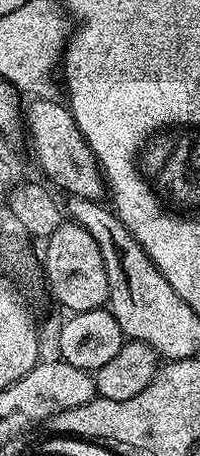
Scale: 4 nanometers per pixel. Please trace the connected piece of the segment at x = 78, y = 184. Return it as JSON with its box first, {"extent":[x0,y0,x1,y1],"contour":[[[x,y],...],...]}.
{"extent":[24,99,104,200],"contour":[[[34,99],[29,102],[30,106],[25,106],[24,129],[26,133],[30,132],[30,149],[34,152],[34,161],[42,168],[43,175],[47,177],[45,180],[51,186],[59,185],[70,197],[99,200],[104,193],[104,178],[98,168],[98,161],[92,155],[84,135],[80,135],[80,127],[76,127],[69,108],[59,101]]]}

